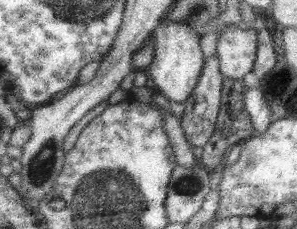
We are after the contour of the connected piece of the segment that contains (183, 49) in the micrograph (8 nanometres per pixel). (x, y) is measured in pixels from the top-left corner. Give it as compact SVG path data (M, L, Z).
M161 21L152 33L152 39L155 55L149 65L150 86L167 97L169 101L188 102L206 62L201 49L201 36L189 27L189 23Z

